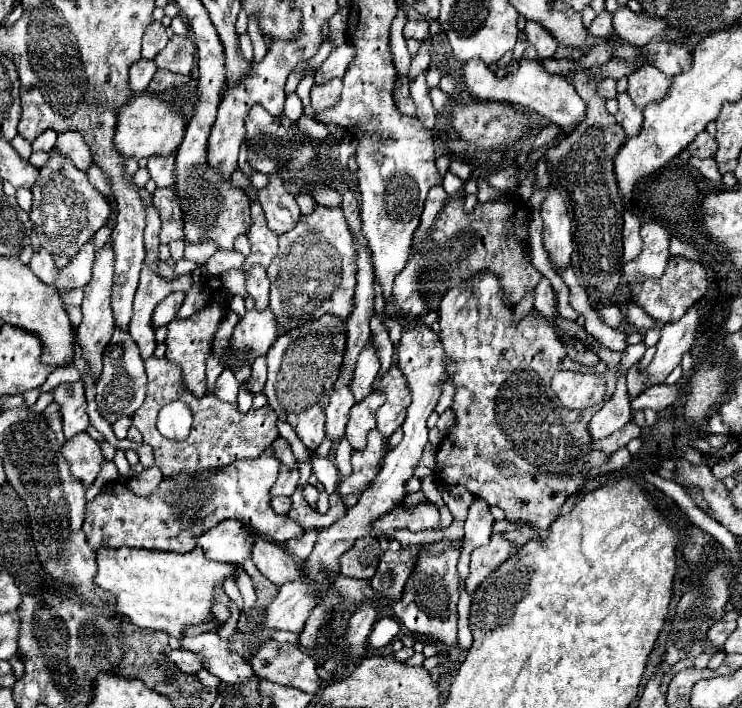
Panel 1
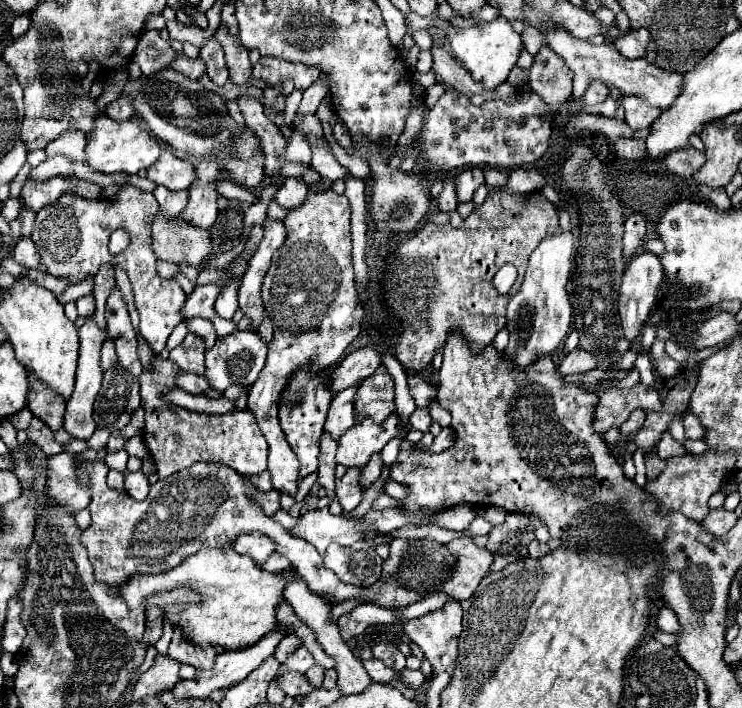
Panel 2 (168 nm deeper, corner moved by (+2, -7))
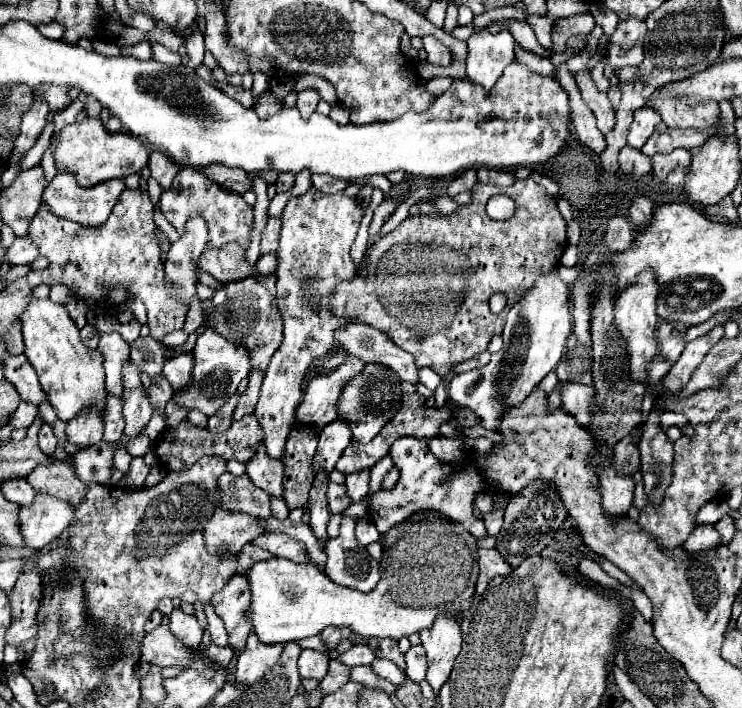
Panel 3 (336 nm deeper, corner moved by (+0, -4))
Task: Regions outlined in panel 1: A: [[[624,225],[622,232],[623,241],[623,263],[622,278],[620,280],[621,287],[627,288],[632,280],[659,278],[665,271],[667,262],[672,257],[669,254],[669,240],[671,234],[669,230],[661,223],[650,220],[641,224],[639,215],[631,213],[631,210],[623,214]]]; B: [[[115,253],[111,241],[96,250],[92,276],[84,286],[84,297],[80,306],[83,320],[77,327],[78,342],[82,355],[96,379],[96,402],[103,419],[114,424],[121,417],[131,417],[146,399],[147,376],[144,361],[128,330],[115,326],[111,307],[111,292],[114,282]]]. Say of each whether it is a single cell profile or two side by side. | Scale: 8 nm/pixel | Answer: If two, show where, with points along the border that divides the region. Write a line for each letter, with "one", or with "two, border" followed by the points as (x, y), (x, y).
A: two, border (642, 224), (639, 228), (641, 239), (640, 253), (634, 259), (628, 260), (624, 264)
B: two, border (116, 326), (101, 355), (101, 369), (96, 379)

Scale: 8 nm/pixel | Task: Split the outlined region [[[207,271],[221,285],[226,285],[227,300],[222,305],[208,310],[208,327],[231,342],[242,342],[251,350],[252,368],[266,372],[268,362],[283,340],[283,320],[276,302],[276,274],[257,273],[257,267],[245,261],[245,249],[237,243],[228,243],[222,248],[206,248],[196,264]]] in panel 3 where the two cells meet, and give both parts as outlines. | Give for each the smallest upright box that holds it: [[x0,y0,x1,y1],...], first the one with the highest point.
[[196,243,257,285],[208,273,283,372]]

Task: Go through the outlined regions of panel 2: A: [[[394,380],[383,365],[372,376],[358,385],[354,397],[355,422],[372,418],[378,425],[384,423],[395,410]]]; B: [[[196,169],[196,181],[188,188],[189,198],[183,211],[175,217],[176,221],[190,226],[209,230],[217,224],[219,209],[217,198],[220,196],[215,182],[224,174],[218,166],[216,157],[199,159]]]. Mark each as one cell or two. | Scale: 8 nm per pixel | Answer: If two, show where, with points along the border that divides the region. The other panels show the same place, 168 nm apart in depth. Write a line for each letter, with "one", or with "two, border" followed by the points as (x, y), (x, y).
A: one
B: one

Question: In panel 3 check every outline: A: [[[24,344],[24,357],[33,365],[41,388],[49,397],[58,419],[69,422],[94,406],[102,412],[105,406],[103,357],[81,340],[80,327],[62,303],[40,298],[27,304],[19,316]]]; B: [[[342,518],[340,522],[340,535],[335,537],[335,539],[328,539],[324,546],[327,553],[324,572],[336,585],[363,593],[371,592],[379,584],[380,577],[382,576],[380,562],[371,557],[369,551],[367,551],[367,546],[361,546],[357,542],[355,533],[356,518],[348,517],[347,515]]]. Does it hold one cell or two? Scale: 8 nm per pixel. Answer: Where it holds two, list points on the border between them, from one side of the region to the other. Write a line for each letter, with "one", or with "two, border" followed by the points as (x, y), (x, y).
A: one
B: one

